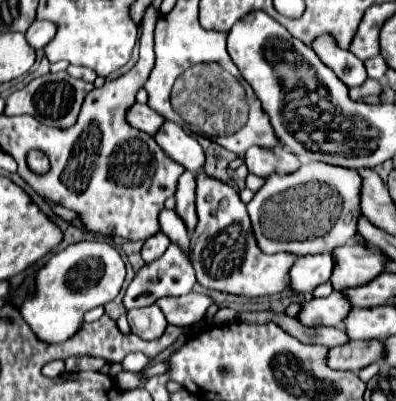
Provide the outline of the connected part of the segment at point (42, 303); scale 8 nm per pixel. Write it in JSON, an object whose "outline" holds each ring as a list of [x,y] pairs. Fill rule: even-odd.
{"outline":[[[80,241],[54,253],[34,279],[34,291],[24,297],[20,313],[42,343],[64,343],[84,325],[84,313],[116,299],[124,283],[124,261],[120,253],[102,241]]]}

